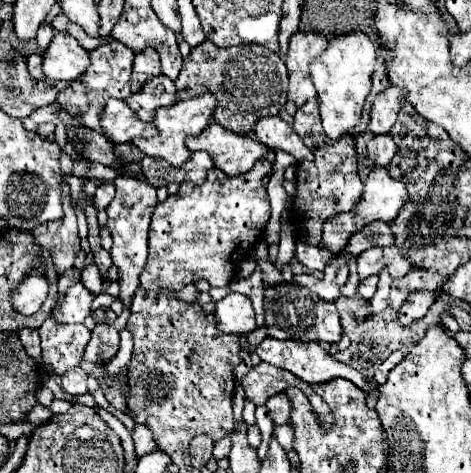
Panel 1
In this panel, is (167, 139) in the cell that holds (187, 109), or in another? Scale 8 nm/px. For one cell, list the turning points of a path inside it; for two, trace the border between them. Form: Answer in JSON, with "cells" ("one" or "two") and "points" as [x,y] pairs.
{"cells":"one","points":[[176,125]]}

